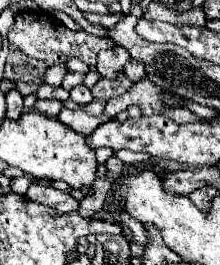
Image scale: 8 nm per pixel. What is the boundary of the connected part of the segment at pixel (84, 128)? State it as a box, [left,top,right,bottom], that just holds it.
[57,108,109,136]

